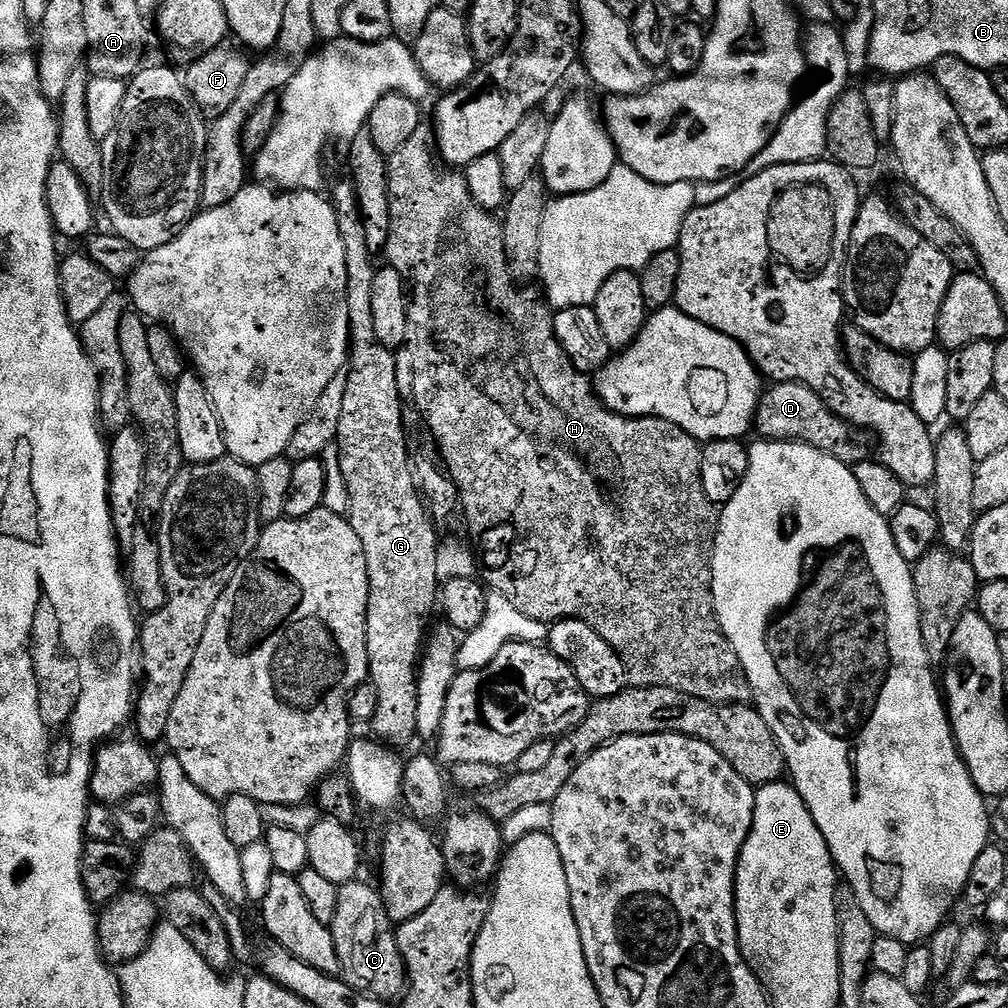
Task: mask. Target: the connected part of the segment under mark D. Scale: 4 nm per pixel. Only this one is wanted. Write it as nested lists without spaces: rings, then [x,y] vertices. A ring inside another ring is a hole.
[[[786,382],[785,384],[773,383],[771,387],[769,392],[767,389],[761,395],[754,421],[755,431],[757,433],[760,431],[765,441],[805,444],[814,450],[822,450],[822,454],[830,454],[830,458],[838,458],[838,462],[849,466],[869,459],[869,433],[838,418],[838,414],[834,414],[826,406],[823,398],[814,390],[810,390],[810,386]]]

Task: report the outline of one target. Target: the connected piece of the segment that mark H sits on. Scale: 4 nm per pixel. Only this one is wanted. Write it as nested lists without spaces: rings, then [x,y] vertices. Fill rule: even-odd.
[[[421,122],[418,130],[414,130],[414,135],[393,156],[387,157],[388,193],[390,194],[390,238],[386,242],[383,255],[385,257],[388,256],[387,263],[391,268],[398,270],[404,275],[407,287],[410,289],[410,299],[408,301],[408,343],[406,345],[406,355],[410,358],[412,369],[414,370],[414,386],[412,387],[410,400],[411,403],[416,403],[418,411],[424,412],[425,418],[428,419],[428,428],[432,431],[432,436],[436,439],[437,446],[440,447],[441,457],[439,456],[439,459],[442,461],[443,467],[446,469],[448,475],[451,476],[452,482],[456,486],[458,504],[459,507],[464,507],[464,520],[468,523],[468,532],[476,539],[476,548],[474,547],[475,555],[478,557],[482,568],[484,564],[485,570],[488,571],[488,580],[486,579],[487,587],[491,591],[502,593],[510,602],[510,606],[514,606],[514,610],[522,610],[522,614],[526,614],[526,618],[540,620],[546,625],[551,625],[557,620],[574,619],[586,622],[614,649],[618,654],[618,658],[622,658],[624,668],[628,671],[629,685],[633,688],[677,688],[678,690],[682,690],[684,694],[690,694],[694,698],[702,698],[706,702],[714,702],[715,704],[749,703],[752,700],[752,687],[742,670],[738,654],[734,654],[730,642],[724,637],[723,632],[720,631],[720,619],[716,616],[716,607],[712,601],[712,549],[716,542],[718,508],[717,505],[710,502],[710,498],[706,498],[706,490],[702,490],[702,478],[700,477],[701,441],[695,440],[690,434],[686,434],[686,430],[682,430],[678,426],[674,426],[657,416],[623,416],[604,407],[604,404],[596,394],[593,381],[585,373],[580,372],[572,365],[572,359],[566,355],[564,347],[558,342],[554,334],[554,322],[552,321],[554,312],[553,309],[548,307],[547,300],[544,299],[543,295],[537,289],[535,292],[532,288],[516,288],[517,281],[509,269],[508,256],[504,252],[504,243],[502,242],[503,223],[493,213],[482,210],[482,206],[478,206],[474,202],[474,198],[470,198],[470,190],[466,186],[464,177],[459,171],[445,170],[441,167],[437,157],[434,155],[433,144],[433,129],[427,123]]]

